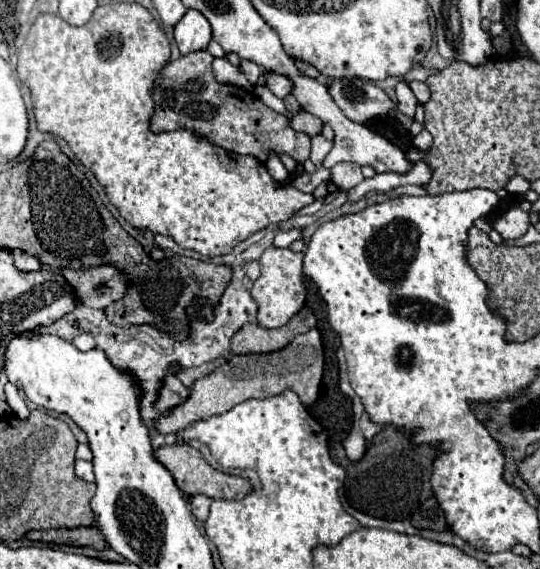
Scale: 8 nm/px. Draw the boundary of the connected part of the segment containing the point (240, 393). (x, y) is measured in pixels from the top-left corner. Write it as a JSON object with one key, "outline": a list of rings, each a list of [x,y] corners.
{"outline":[[[310,329],[304,335],[298,335],[290,345],[286,345],[280,351],[272,353],[248,353],[248,355],[232,355],[230,361],[218,365],[210,375],[198,379],[190,387],[190,395],[182,405],[176,405],[170,409],[168,415],[162,415],[160,419],[154,421],[154,427],[158,433],[176,433],[178,429],[184,429],[186,425],[198,421],[198,419],[208,419],[210,415],[224,413],[232,409],[234,405],[256,397],[272,397],[278,395],[286,389],[292,389],[298,393],[300,401],[310,407],[320,389],[322,381],[322,371],[324,371],[324,351],[322,351],[322,339],[316,329]]]}

